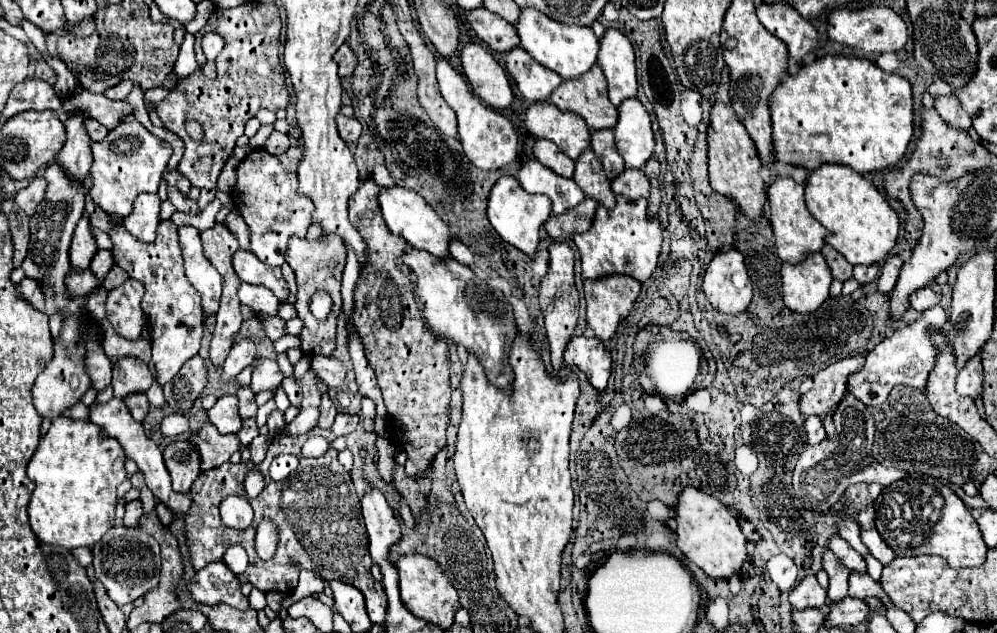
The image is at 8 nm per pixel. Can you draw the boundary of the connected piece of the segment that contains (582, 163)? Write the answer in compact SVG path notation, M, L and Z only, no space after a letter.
M592 149L576 159L574 181L586 193L586 197L596 199L606 209L612 209L616 205L616 195L612 193L612 187L610 187L610 181L602 169L602 163L592 153Z

